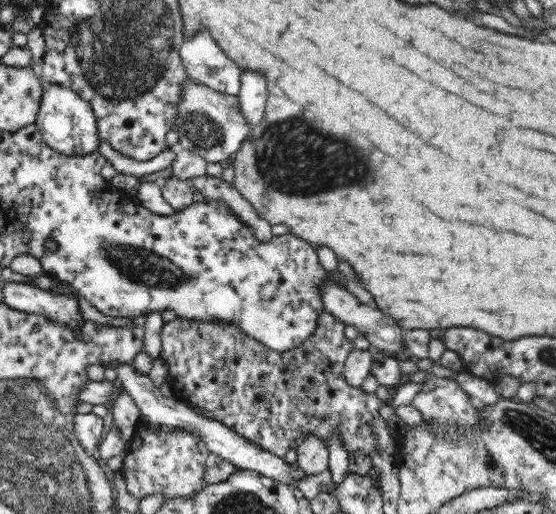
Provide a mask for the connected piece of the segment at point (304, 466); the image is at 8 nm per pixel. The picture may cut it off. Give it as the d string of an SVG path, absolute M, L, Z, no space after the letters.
M308 436L297 447L296 466L305 475L317 475L328 468L329 451L327 444L316 436Z

